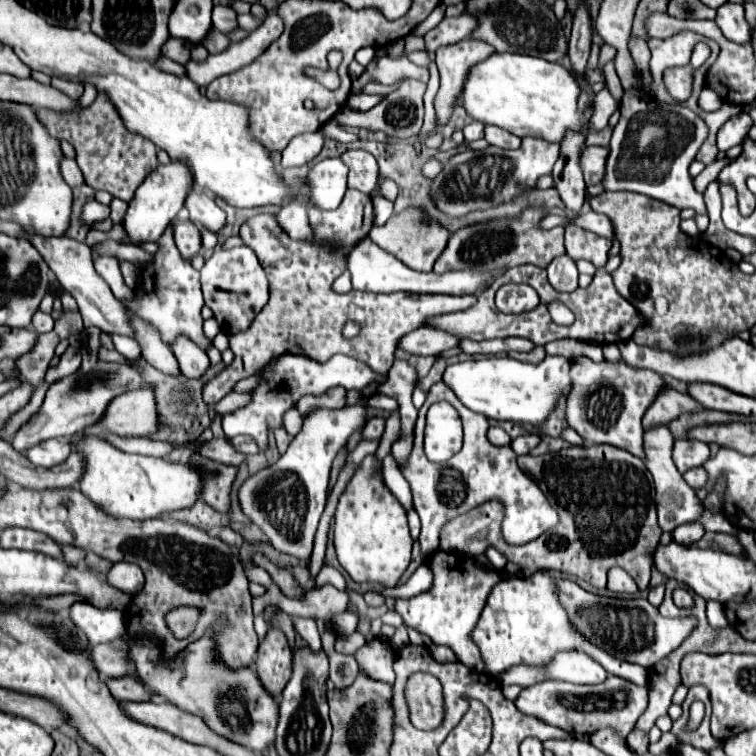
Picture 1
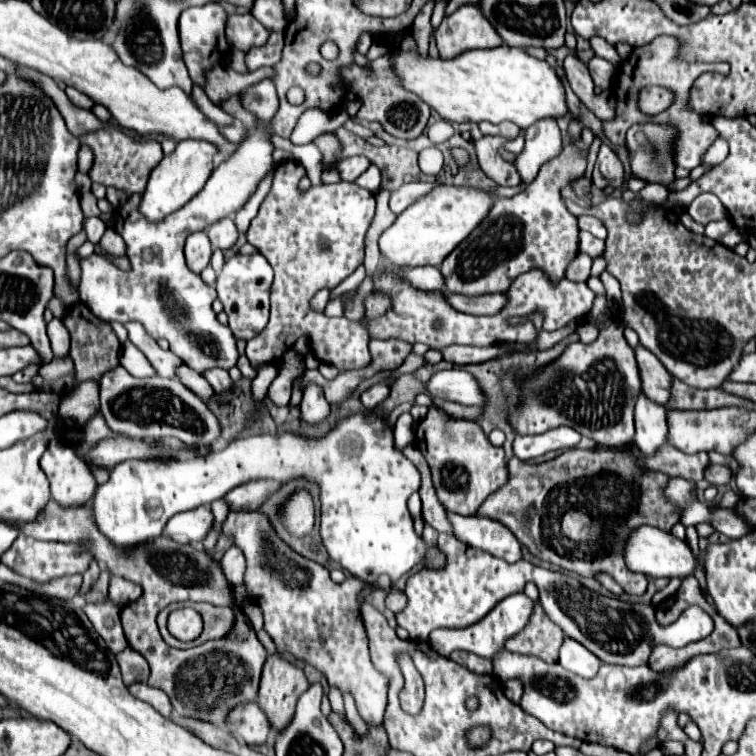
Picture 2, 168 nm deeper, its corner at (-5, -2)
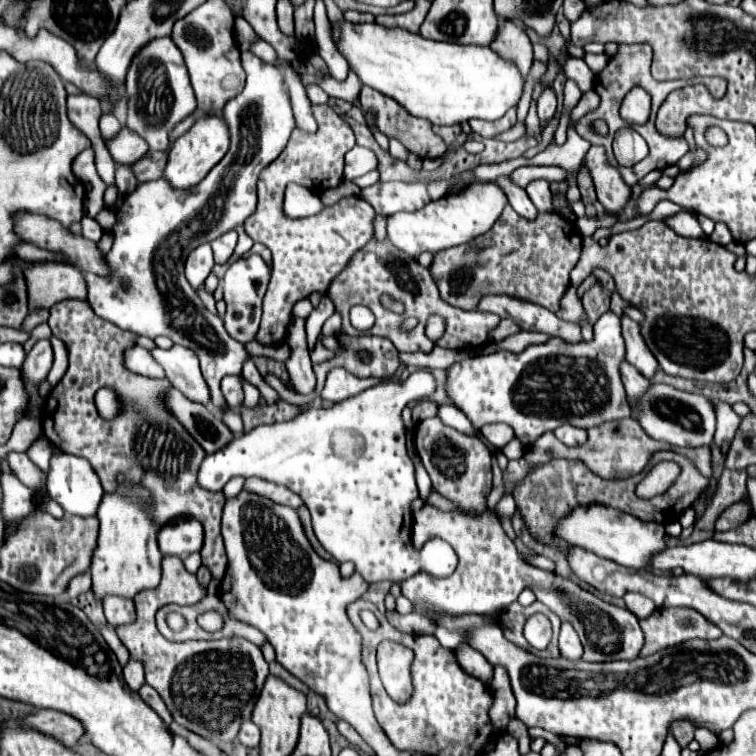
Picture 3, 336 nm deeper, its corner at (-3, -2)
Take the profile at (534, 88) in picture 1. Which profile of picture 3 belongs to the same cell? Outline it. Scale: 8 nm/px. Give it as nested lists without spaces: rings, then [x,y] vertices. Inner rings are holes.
[[[340,23],[340,37],[334,39],[338,53],[348,61],[350,69],[358,75],[362,85],[368,85],[394,101],[398,101],[410,115],[428,119],[434,125],[456,125],[468,119],[500,119],[512,105],[518,105],[522,97],[524,77],[516,73],[516,67],[496,53],[490,47],[476,45],[458,45],[424,39],[418,33],[410,33],[406,29],[386,29],[378,23]]]

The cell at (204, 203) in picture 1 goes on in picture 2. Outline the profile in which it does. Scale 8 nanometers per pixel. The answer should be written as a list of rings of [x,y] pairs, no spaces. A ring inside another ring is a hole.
[[[224,217],[218,223],[210,225],[204,233],[208,235],[212,247],[218,247],[222,251],[230,249],[236,243],[236,237],[238,237],[238,229],[236,229],[236,225],[230,217]]]

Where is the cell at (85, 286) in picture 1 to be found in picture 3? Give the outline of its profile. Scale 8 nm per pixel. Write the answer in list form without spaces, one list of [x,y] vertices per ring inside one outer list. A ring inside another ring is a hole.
[[[174,345],[164,351],[152,349],[152,355],[164,367],[166,379],[176,389],[180,389],[188,399],[208,405],[210,391],[208,391],[208,385],[200,373],[198,357],[192,349],[182,347],[182,345]]]

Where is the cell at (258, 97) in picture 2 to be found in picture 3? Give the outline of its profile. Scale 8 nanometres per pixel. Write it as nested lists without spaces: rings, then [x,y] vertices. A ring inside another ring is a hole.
[[[246,51],[242,53],[242,67],[246,71],[246,87],[240,95],[236,95],[228,105],[224,107],[224,119],[230,127],[230,151],[224,155],[224,159],[214,165],[214,169],[194,187],[190,189],[174,189],[164,179],[146,181],[140,183],[134,193],[130,193],[124,199],[124,205],[116,209],[118,221],[112,229],[114,245],[110,253],[106,255],[108,265],[112,267],[110,277],[98,277],[92,273],[84,273],[84,279],[88,283],[90,291],[90,305],[98,317],[104,317],[106,321],[112,321],[114,325],[134,331],[138,335],[146,335],[150,339],[158,335],[170,337],[174,343],[190,347],[196,351],[202,367],[202,375],[210,387],[212,405],[216,409],[226,407],[226,399],[220,391],[220,381],[226,375],[240,375],[244,363],[250,359],[244,343],[232,339],[228,331],[224,329],[224,321],[210,313],[204,303],[200,301],[198,293],[188,285],[184,277],[184,261],[192,249],[202,245],[204,237],[220,237],[228,229],[236,229],[256,211],[256,181],[258,173],[272,163],[282,149],[288,143],[288,137],[296,125],[290,105],[290,95],[284,87],[284,75],[278,67],[264,63],[254,53]]]

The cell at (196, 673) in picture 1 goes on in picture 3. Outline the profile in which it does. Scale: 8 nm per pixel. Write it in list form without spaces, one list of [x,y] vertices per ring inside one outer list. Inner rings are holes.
[[[246,721],[246,723],[240,727],[238,739],[240,739],[240,743],[246,745],[246,747],[258,747],[258,743],[260,743],[260,729],[258,729],[252,721]]]

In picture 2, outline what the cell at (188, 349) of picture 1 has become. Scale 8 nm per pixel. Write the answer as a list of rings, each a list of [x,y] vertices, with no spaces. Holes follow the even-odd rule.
[[[218,367],[216,369],[208,369],[206,373],[202,373],[202,377],[212,385],[212,389],[216,393],[220,393],[220,391],[224,391],[224,389],[228,389],[232,385],[232,379],[230,379],[228,371],[218,369]]]

